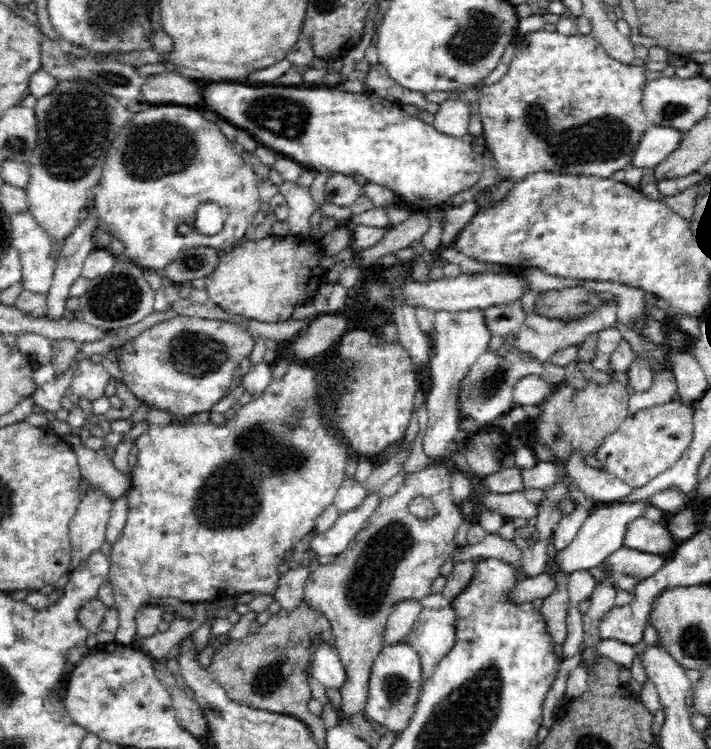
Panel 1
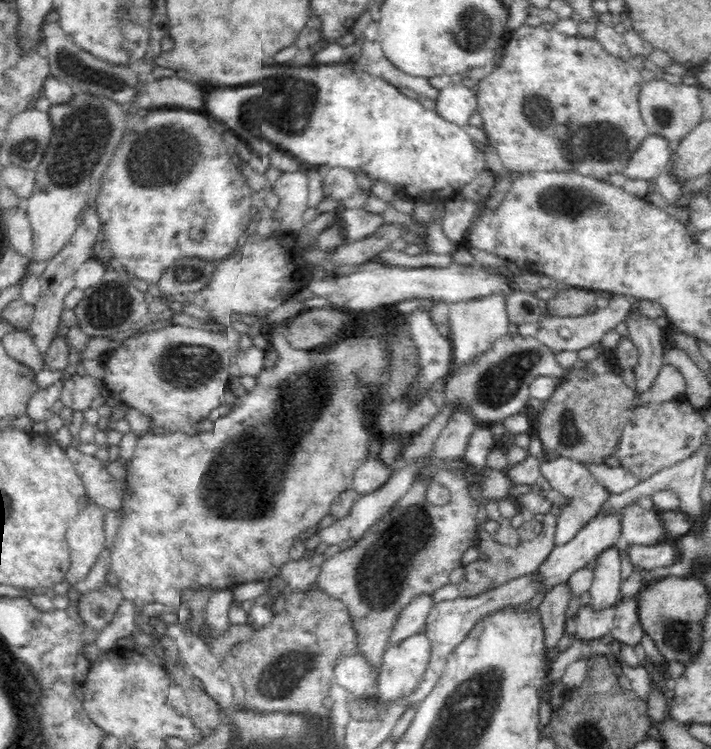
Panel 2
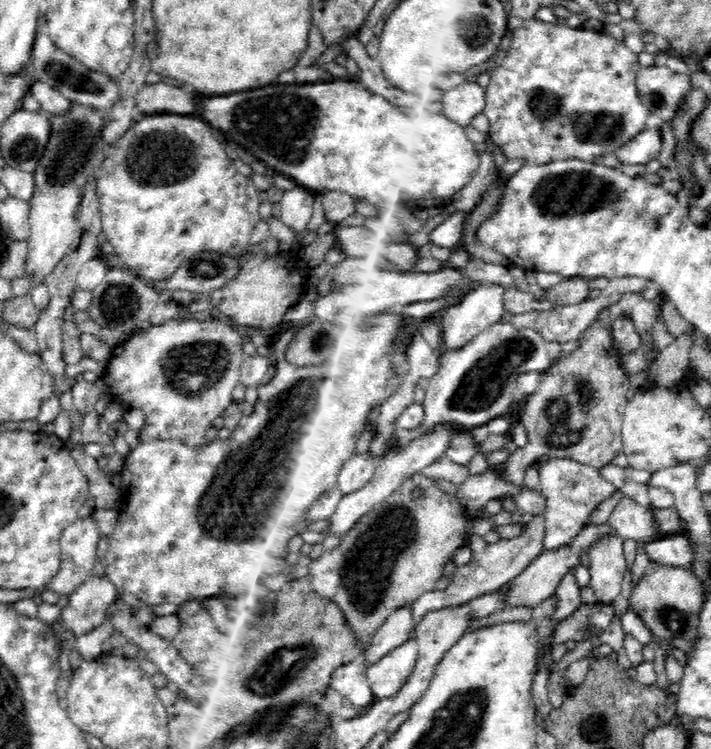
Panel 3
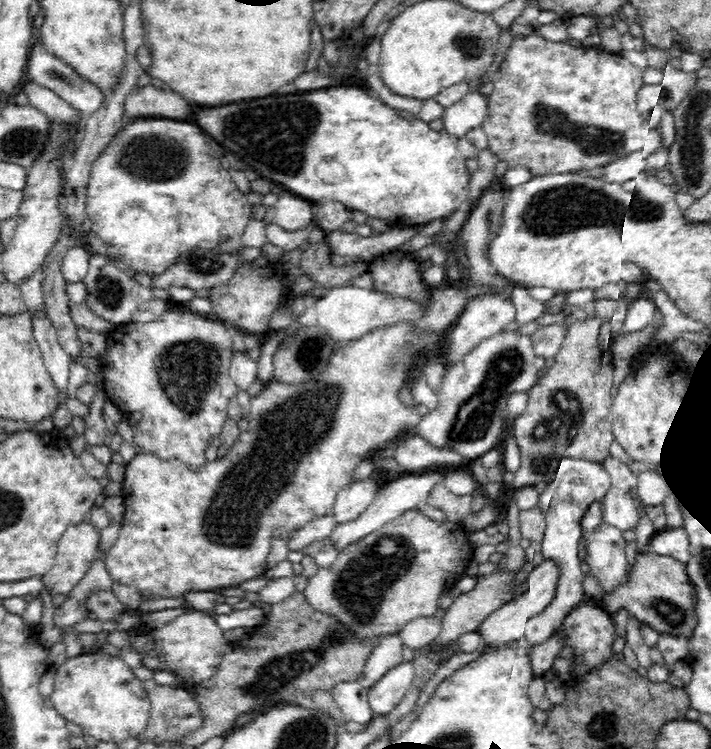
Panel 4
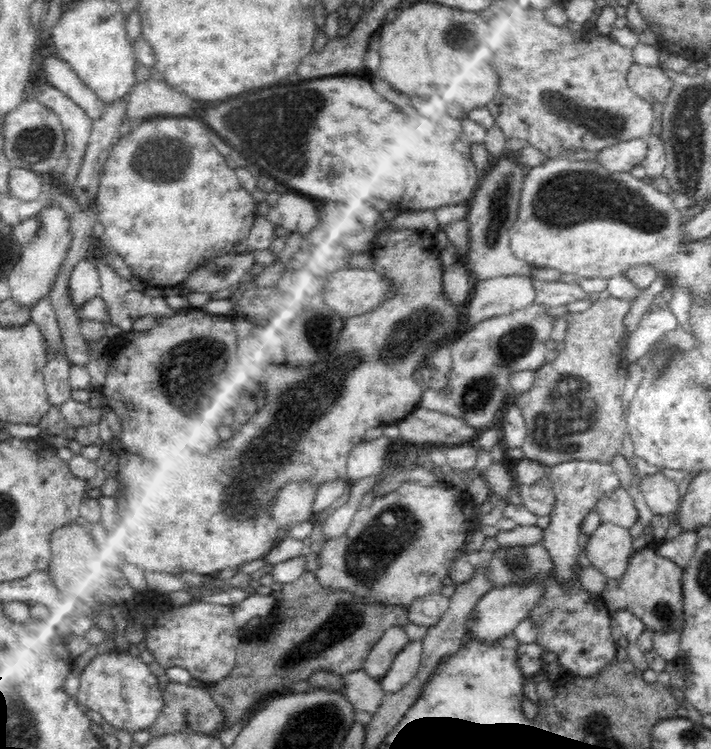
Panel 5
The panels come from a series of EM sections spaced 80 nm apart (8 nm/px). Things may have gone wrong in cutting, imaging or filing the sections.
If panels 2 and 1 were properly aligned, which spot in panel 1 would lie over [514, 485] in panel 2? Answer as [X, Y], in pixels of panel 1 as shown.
[498, 491]

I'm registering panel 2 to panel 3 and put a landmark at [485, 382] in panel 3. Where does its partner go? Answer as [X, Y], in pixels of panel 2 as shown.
[500, 384]

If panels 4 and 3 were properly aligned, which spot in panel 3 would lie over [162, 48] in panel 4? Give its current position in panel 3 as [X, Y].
[168, 43]

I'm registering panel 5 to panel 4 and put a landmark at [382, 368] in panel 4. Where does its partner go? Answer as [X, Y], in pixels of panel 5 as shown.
[390, 342]

